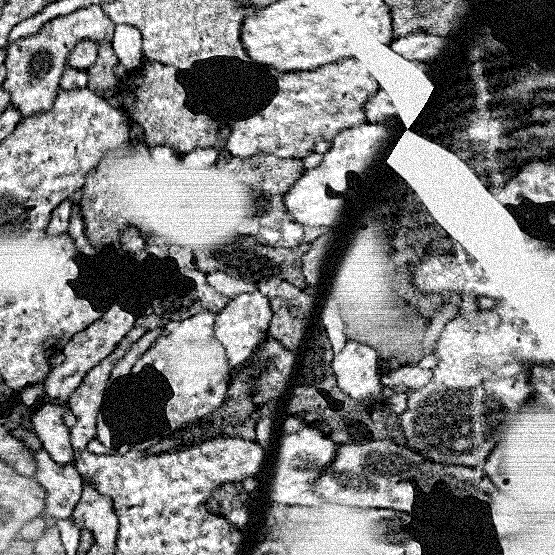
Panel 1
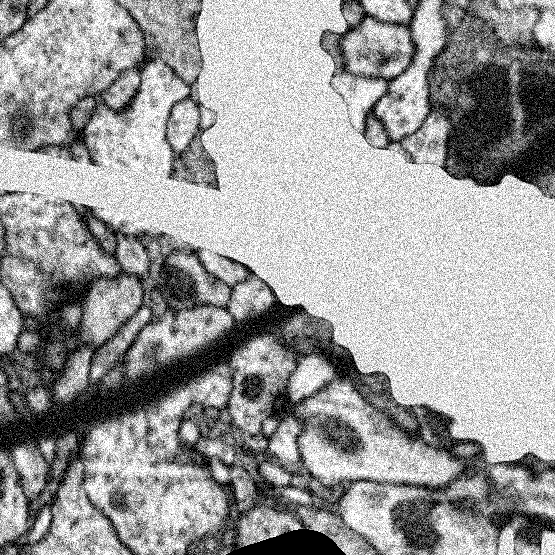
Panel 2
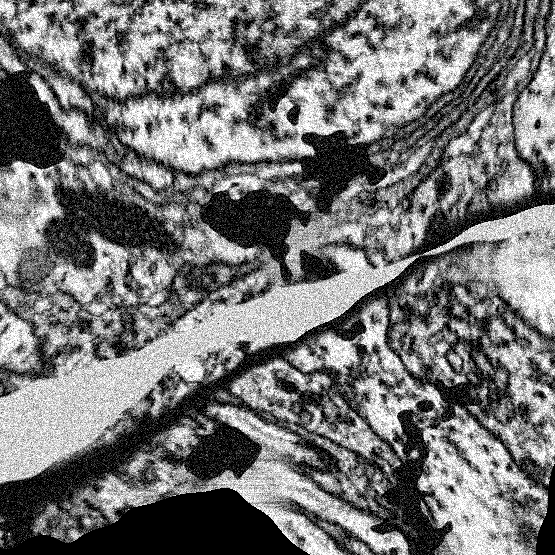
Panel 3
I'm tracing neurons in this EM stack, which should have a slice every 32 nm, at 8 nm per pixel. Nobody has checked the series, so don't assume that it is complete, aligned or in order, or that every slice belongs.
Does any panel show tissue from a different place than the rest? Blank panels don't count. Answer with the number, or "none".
3

